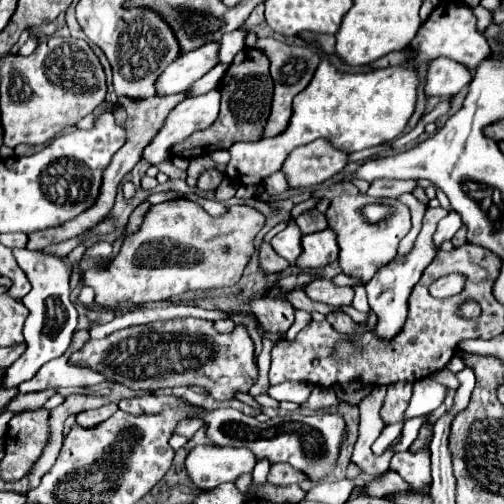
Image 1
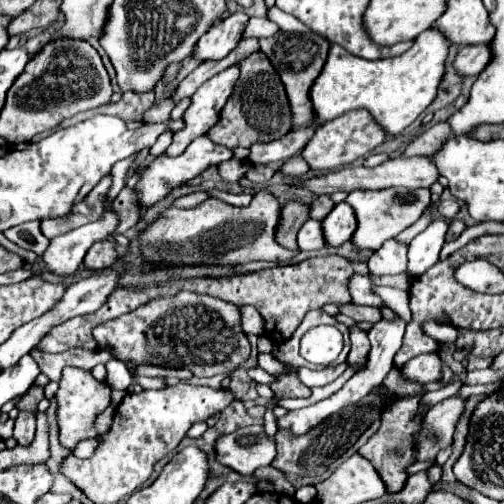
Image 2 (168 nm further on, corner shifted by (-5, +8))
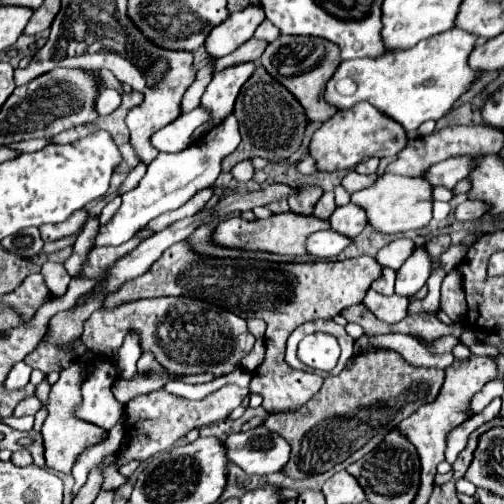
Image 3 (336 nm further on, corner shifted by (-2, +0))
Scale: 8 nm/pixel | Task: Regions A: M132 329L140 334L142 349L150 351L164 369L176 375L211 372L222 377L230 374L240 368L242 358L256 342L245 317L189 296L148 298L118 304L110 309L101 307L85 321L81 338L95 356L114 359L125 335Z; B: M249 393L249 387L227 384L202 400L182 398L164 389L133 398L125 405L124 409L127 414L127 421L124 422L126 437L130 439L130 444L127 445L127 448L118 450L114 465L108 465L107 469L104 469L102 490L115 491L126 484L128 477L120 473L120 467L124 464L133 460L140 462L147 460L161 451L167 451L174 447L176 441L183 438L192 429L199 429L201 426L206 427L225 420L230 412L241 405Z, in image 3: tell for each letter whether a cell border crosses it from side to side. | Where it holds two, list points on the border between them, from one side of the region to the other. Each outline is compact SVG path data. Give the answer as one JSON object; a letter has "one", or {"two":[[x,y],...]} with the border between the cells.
{"A":"one","B":"one"}

